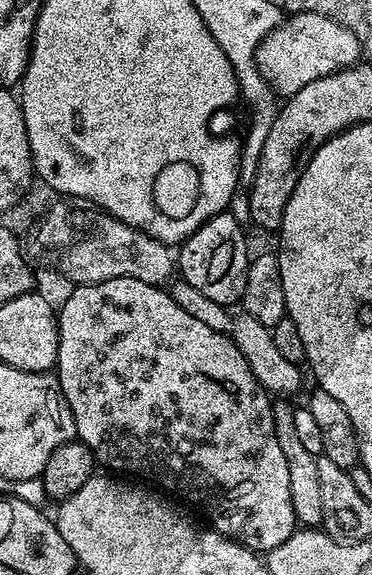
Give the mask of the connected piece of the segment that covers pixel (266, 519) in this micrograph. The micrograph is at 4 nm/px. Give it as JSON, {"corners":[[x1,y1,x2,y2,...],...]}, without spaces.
{"corners":[[112,278,108,282,100,282,99,284,79,284,69,289,70,297,63,302,62,308,57,309,58,314,58,363,56,365,56,375,58,377,58,386,62,389,64,398,68,402,68,406,72,410,72,418,74,419,74,431,77,439,86,444,90,448,91,454,94,455,95,461,99,465,102,464,103,469,109,470,111,473,127,472,130,476,139,476,142,480,155,480,162,488,175,488,184,499,190,504,195,504,204,515,207,516,209,523,215,532,219,532,221,536,228,537,229,540,235,540,237,544,242,544,246,548,250,548,253,552,265,554,271,552,283,544,288,537,296,530,296,521,294,511,292,510,292,493,288,490,288,462,284,462,284,454,280,451,280,442,276,442,276,426,272,422,272,400,267,391,262,387,256,376,249,369,248,362,244,358,244,354,236,347,231,337,225,332,217,332,212,330,212,326,204,326,204,322,192,318,192,314,188,314,179,304,175,304,171,300,167,291,164,291,157,284,149,284,148,282,140,282,136,278]]}

